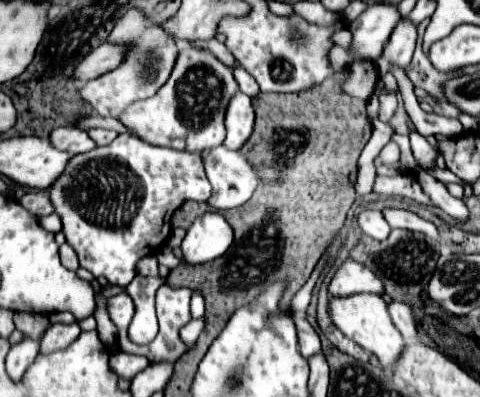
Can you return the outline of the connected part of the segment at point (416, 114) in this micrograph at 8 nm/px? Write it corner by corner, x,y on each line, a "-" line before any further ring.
396,70
396,80
398,80
398,88
406,106
406,112
410,116
410,120
414,122
416,130
422,136
434,136
434,134
462,134
462,126
458,120
454,118
446,118
446,116
436,116
436,114
428,114
420,108
418,98
414,94
412,82
408,80
408,76
404,74
404,70

